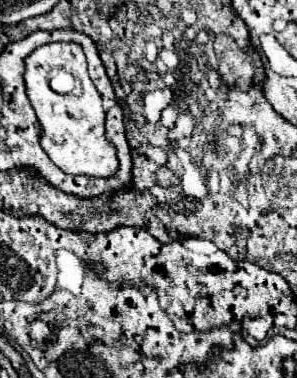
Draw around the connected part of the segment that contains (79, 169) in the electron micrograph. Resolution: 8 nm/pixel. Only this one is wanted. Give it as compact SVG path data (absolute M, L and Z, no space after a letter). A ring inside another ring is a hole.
M50 42L38 46L34 52L30 52L24 58L24 82L26 82L26 94L42 126L42 148L46 150L50 160L68 174L112 176L118 168L116 150L104 138L102 98L88 76L86 56L82 52L82 46L78 46L76 42ZM54 68L64 68L70 74L74 72L78 86L68 94L52 90L50 72Z

